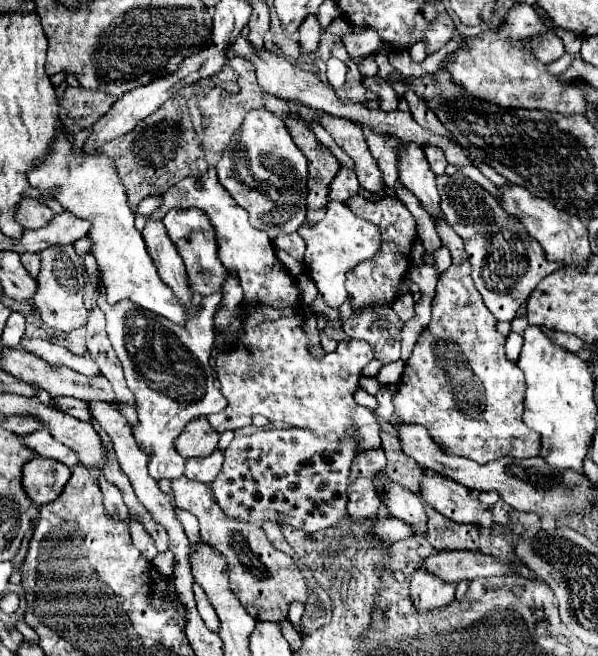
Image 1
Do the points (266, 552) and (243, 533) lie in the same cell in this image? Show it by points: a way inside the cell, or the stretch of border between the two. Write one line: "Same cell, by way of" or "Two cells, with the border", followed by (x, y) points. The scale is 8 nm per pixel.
Same cell, by way of (259, 535)

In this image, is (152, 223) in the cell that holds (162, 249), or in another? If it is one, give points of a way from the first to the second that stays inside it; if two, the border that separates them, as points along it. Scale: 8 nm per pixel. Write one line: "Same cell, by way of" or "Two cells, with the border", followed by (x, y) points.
Same cell, by way of (161, 237)

